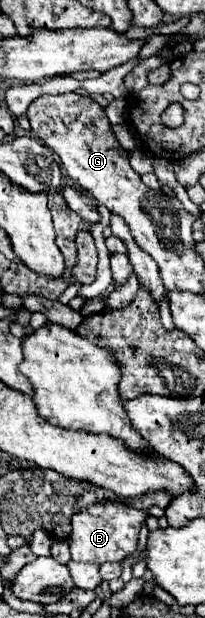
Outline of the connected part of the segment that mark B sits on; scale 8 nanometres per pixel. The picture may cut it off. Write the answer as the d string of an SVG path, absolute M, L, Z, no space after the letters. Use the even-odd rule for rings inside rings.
M108 499L82 509L82 513L76 513L72 517L72 533L68 537L72 559L96 565L106 561L124 561L136 549L140 525L146 521L146 517L146 511L140 511L122 501Z

